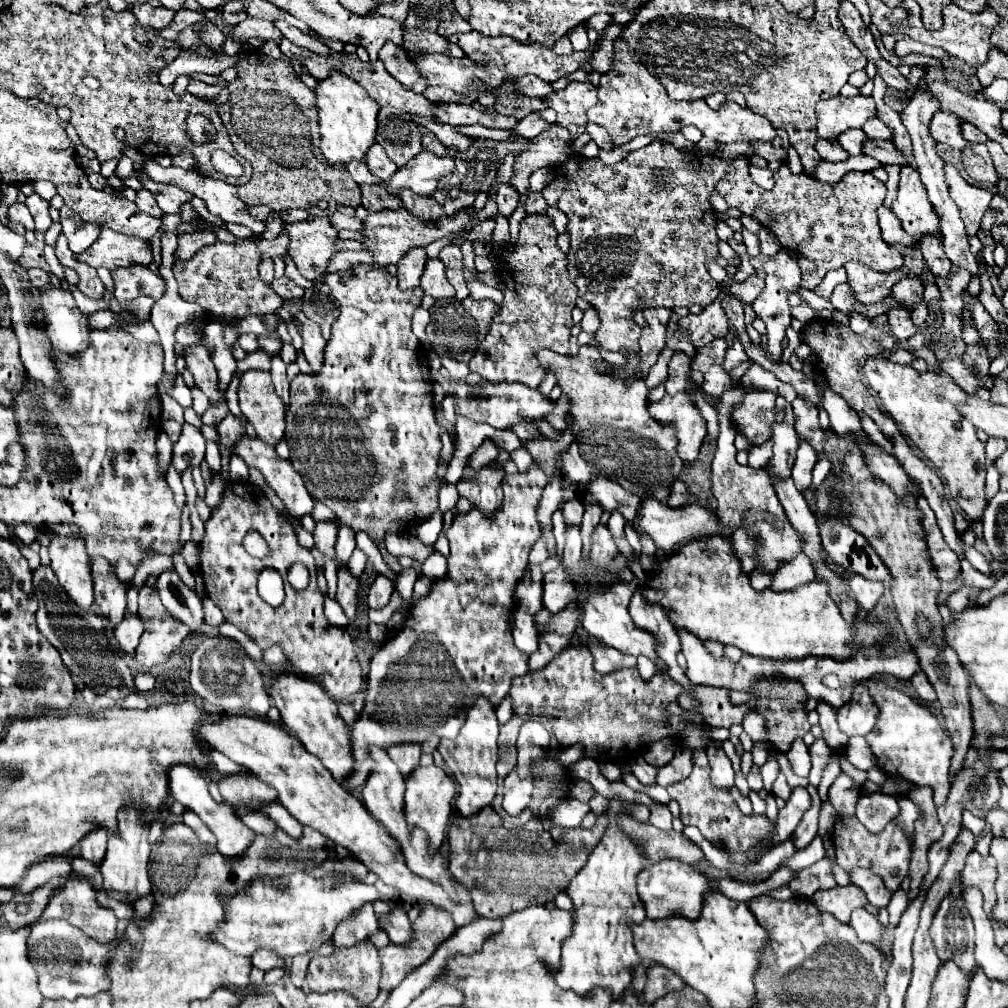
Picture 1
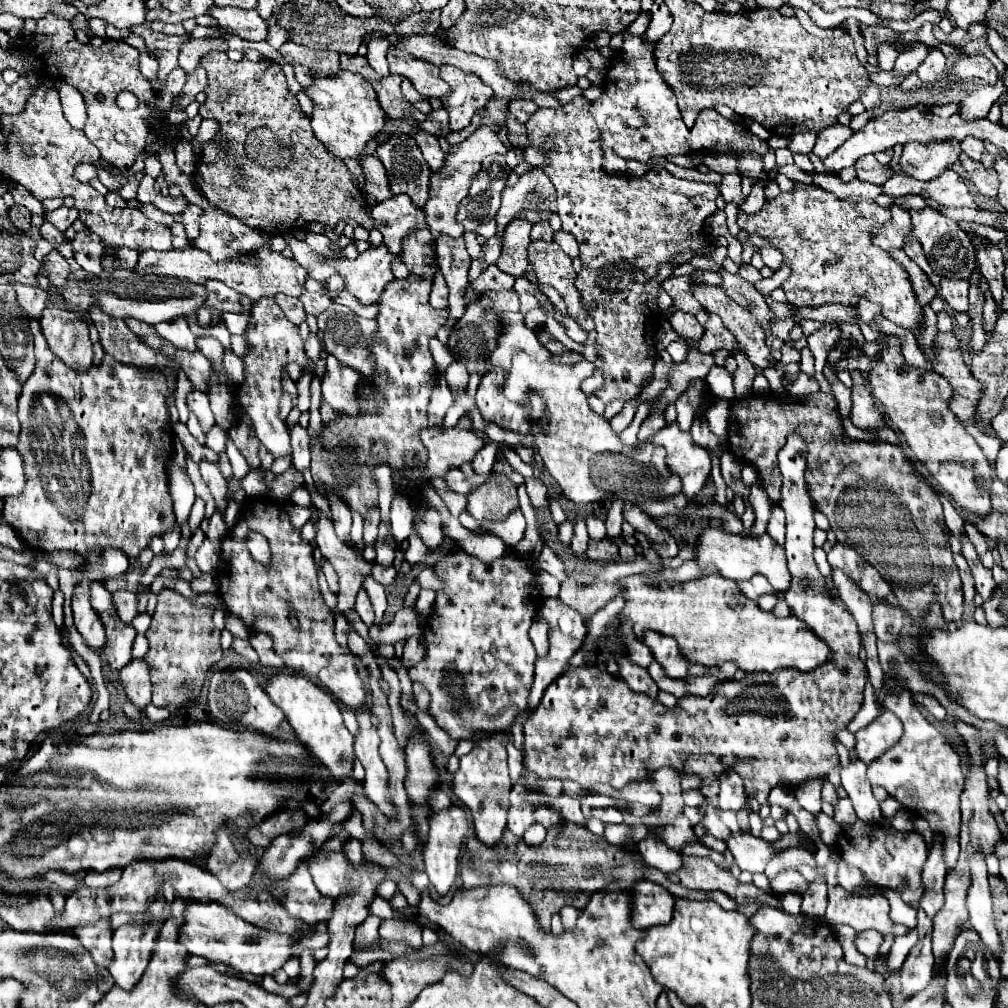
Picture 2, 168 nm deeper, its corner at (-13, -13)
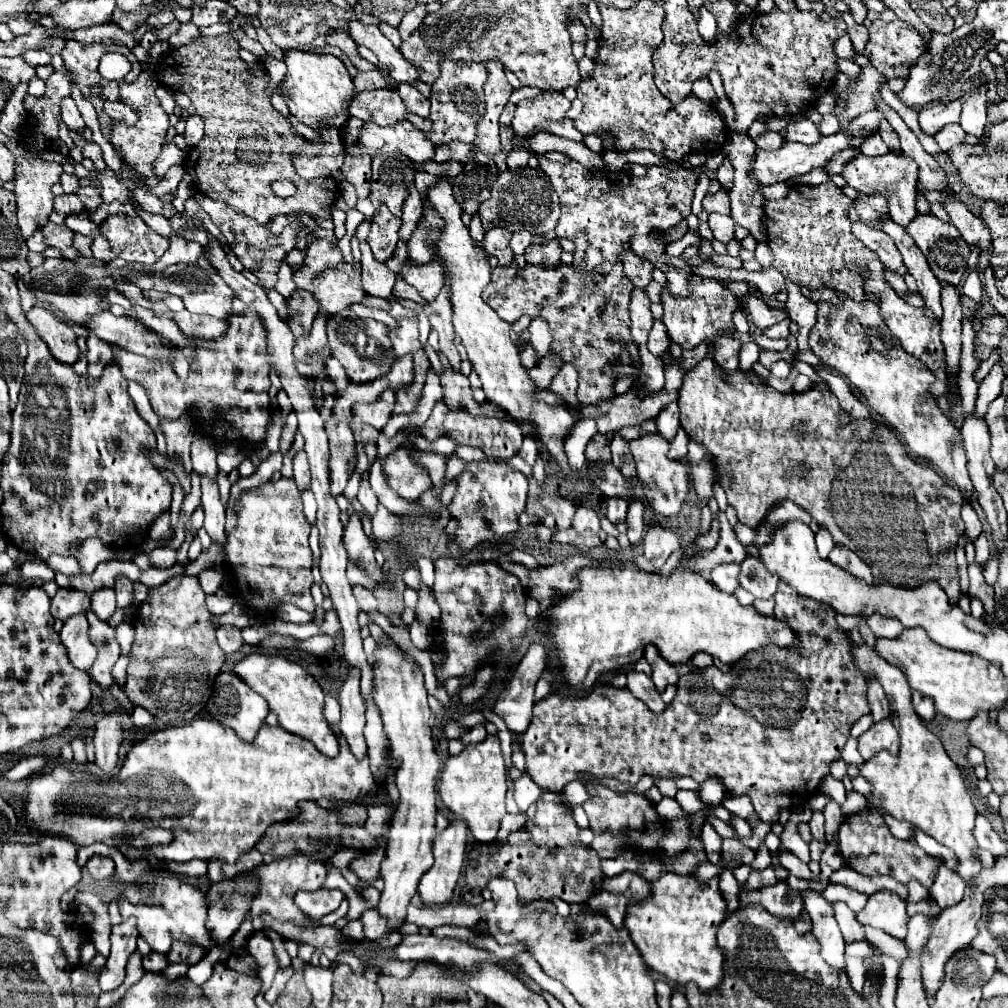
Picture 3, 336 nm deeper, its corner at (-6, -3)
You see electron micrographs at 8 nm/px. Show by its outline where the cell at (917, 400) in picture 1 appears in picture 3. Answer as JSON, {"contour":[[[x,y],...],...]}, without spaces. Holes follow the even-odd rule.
{"contour":[[[842,295],[842,305],[834,307],[830,303],[818,303],[818,317],[816,317],[816,325],[810,331],[810,349],[824,361],[824,365],[830,365],[832,369],[836,369],[840,375],[846,375],[850,379],[850,385],[856,387],[856,391],[860,391],[866,399],[866,403],[888,423],[894,427],[894,431],[900,435],[900,439],[904,439],[906,449],[910,453],[910,457],[922,461],[926,459],[926,463],[944,473],[944,477],[958,487],[960,491],[972,491],[972,481],[968,475],[968,459],[964,455],[964,445],[960,439],[960,429],[952,423],[952,419],[948,419],[942,409],[938,407],[936,399],[932,399],[932,393],[928,391],[928,387],[934,383],[932,371],[928,371],[928,367],[924,367],[924,363],[920,363],[918,359],[914,359],[912,355],[908,355],[904,351],[904,347],[900,347],[900,343],[890,337],[890,329],[884,323],[884,319],[878,313],[878,305],[874,301],[862,301],[856,303],[850,297]]]}

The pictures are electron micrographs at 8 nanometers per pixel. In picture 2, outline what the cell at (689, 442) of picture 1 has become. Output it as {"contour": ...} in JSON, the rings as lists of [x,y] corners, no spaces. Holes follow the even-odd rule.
{"contour":[[[675,423],[653,433],[647,441],[667,451],[665,465],[669,473],[681,479],[683,483],[681,493],[691,503],[709,479],[711,473],[709,453],[701,447],[695,447],[691,441],[691,433],[683,433]]]}

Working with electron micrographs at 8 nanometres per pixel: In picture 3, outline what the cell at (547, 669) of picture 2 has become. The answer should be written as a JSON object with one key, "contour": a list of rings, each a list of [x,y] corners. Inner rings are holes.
{"contour":[[[532,643],[520,665],[516,667],[512,681],[508,683],[508,691],[500,695],[496,701],[496,715],[502,717],[508,729],[516,735],[524,733],[532,719],[534,705],[534,685],[540,679],[544,667],[548,663],[548,651],[540,643]]]}

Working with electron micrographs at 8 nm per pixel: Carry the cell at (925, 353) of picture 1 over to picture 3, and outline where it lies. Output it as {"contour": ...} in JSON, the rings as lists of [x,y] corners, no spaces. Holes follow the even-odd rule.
{"contour":[[[774,267],[762,269],[762,271],[758,271],[758,273],[752,273],[743,268],[738,270],[730,269],[730,271],[742,271],[742,273],[740,273],[740,279],[736,279],[736,277],[732,275],[732,277],[724,277],[724,279],[717,280],[729,279],[731,281],[750,281],[752,285],[756,285],[756,287],[758,287],[762,293],[766,293],[766,295],[786,291],[786,279],[784,279],[784,275],[782,275],[780,271],[776,271]]]}

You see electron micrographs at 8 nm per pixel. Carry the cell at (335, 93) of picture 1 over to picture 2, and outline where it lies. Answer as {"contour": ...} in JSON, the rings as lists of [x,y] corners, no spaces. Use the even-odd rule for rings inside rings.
{"contour":[[[313,71],[311,79],[313,79],[313,83],[303,91],[313,101],[311,125],[313,125],[315,137],[335,157],[359,159],[367,141],[375,139],[375,135],[383,129],[383,123],[385,123],[385,113],[379,107],[379,101],[375,97],[371,83],[363,81],[363,77],[359,77],[351,71],[337,71],[337,73]]]}

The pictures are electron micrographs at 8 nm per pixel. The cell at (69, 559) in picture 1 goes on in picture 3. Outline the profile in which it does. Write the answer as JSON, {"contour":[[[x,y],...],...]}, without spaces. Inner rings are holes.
{"contour":[[[72,615],[64,621],[60,639],[68,651],[68,659],[76,669],[88,671],[92,663],[96,661],[96,647],[92,647],[92,641],[88,639],[88,621],[86,615]]]}

